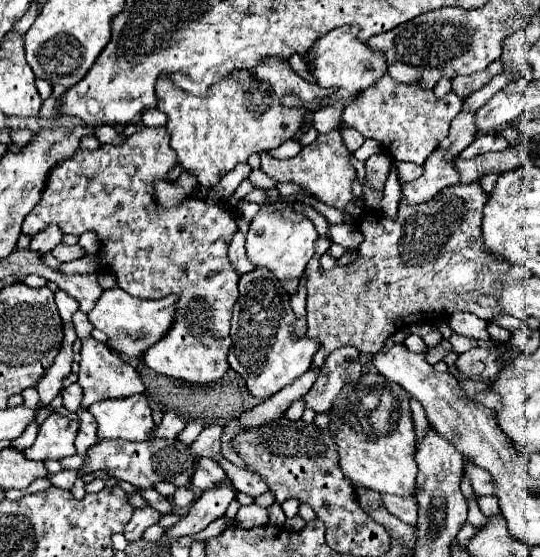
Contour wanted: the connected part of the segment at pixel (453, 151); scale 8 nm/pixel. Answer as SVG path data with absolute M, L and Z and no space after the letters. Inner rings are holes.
M462 111L460 115L454 117L452 125L450 125L450 133L448 137L438 145L438 149L446 151L448 157L456 159L462 149L466 149L476 137L476 127L474 127L474 113Z

